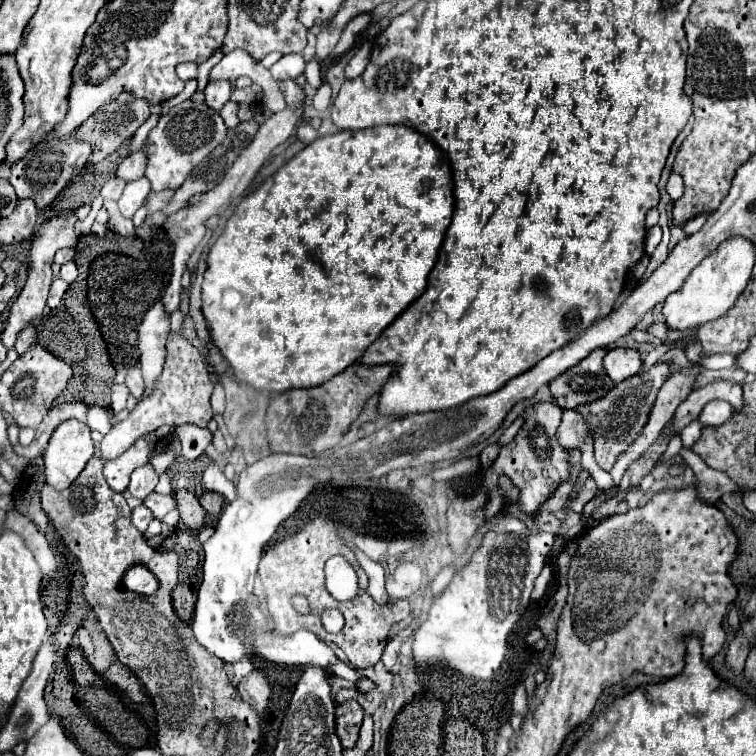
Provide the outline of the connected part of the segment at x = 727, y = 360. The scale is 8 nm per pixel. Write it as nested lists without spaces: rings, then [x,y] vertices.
[[[706,355],[702,357],[702,365],[706,369],[726,369],[734,365],[734,357],[732,355]]]

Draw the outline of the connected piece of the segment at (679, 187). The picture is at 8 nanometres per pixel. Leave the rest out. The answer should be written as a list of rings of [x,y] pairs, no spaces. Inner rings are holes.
[[[672,173],[672,175],[668,177],[668,181],[666,181],[666,193],[668,193],[668,197],[670,197],[672,203],[678,201],[678,199],[682,197],[682,193],[684,193],[684,185],[682,185],[682,177],[680,177],[680,175]]]

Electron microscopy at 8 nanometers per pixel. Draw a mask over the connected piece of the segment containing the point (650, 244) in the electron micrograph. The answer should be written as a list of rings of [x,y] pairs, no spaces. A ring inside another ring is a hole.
[[[654,225],[654,227],[650,227],[650,229],[648,229],[646,245],[644,245],[644,251],[646,251],[648,255],[656,249],[656,245],[660,243],[660,237],[662,237],[662,231],[660,231],[660,227],[658,227],[658,225]]]

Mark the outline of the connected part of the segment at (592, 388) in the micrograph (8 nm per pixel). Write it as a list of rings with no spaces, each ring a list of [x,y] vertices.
[[[594,349],[586,359],[550,383],[550,391],[556,397],[558,407],[574,409],[594,403],[614,387],[614,381],[602,367],[604,355],[606,349]]]

